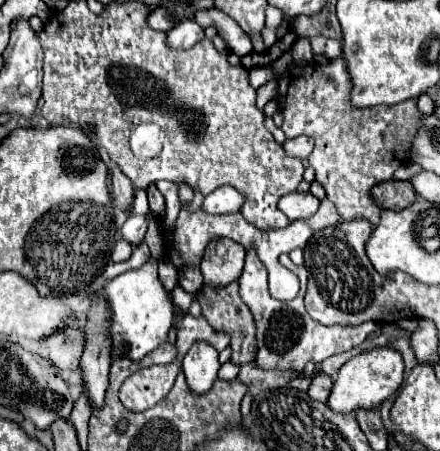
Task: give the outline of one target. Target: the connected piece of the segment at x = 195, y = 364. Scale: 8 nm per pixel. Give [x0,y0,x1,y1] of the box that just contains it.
[182,341,220,393]

